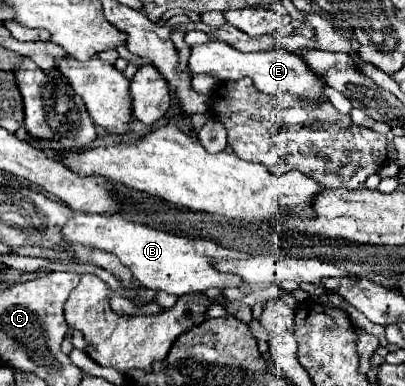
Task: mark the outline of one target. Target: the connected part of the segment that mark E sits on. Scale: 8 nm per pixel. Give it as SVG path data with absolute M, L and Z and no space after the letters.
M208 41L202 45L194 45L192 47L192 55L188 59L188 69L192 75L214 75L220 81L236 81L242 77L250 77L254 81L254 85L270 95L278 95L278 93L292 93L296 97L302 99L312 99L312 101L320 101L326 99L322 93L322 81L310 71L310 67L296 55L284 49L276 49L276 51L258 51L258 53L242 53L222 41Z

